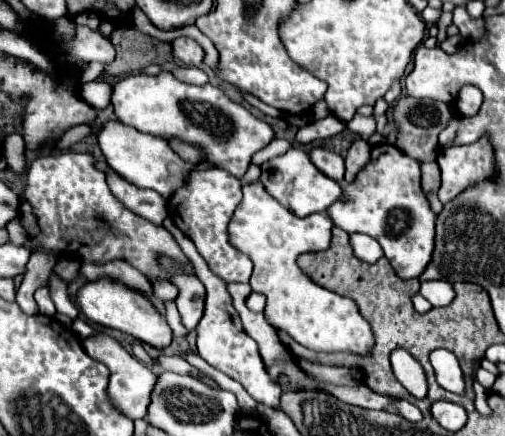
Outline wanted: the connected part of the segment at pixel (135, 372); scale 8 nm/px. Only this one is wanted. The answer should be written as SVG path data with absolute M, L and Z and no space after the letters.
M96 334L96 336L90 336L82 342L84 350L88 352L88 356L100 360L102 364L108 366L108 370L112 372L110 374L110 386L108 386L108 394L112 396L112 402L116 404L116 408L120 412L128 412L128 416L132 416L132 420L138 420L138 418L144 418L146 416L146 410L148 410L148 404L150 404L150 398L152 398L152 392L154 392L154 386L158 382L158 376L148 368L144 366L142 362L138 362L132 354L128 354L118 340L114 340L112 336L108 334Z

